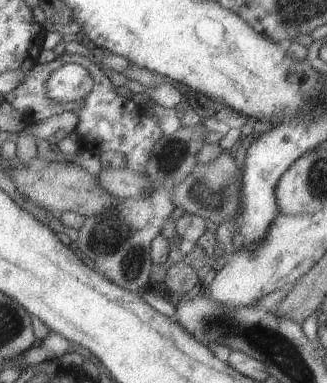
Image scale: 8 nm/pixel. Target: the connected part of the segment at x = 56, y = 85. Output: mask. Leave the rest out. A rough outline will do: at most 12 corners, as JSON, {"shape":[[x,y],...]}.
{"shape":[[64,65],[46,79],[50,103],[68,105],[92,91],[80,65]]}

